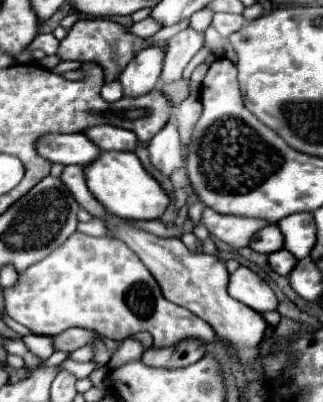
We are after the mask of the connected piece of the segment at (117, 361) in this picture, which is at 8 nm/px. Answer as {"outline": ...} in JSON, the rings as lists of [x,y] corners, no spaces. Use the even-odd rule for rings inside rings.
{"outline":[[[135,341],[133,345],[121,343],[121,345],[113,351],[113,357],[111,357],[111,369],[117,369],[121,363],[127,363],[127,361],[131,361],[131,359],[141,357],[141,353],[143,353],[143,343],[141,343],[141,341]]]}

